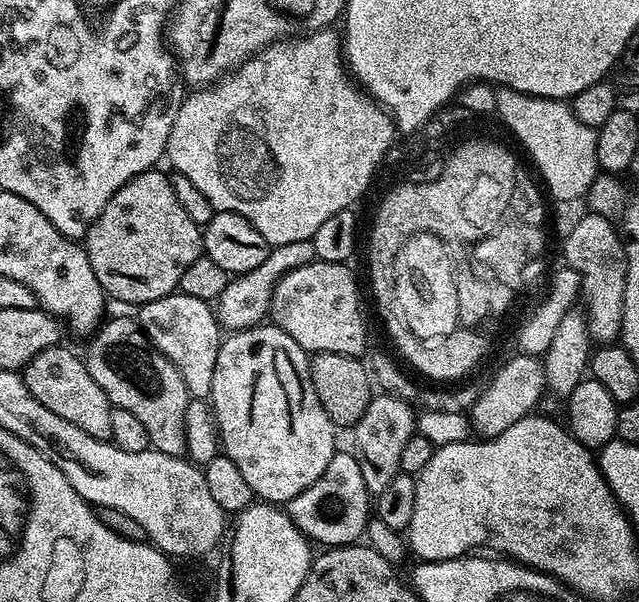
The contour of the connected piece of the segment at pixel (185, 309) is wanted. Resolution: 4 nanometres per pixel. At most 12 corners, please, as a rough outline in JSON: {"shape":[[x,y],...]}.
{"shape":[[175,291],[137,310],[191,398],[209,398],[215,306]]}

